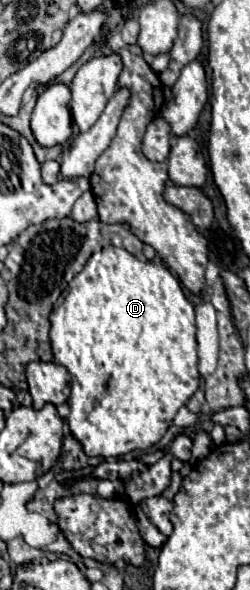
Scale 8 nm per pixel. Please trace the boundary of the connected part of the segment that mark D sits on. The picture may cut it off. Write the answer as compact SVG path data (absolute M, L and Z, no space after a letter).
M106 247L106 249L98 251L98 253L94 253L86 261L84 269L68 283L68 287L64 291L64 299L58 303L58 307L52 309L50 323L52 323L50 339L52 339L54 361L58 365L64 365L70 371L70 375L72 375L72 381L70 381L72 395L68 397L68 405L70 405L68 427L70 427L72 435L82 443L84 453L90 455L90 457L118 457L118 455L126 455L130 451L146 451L146 449L150 449L154 443L158 443L162 439L162 435L170 427L170 423L172 423L174 415L178 413L178 409L182 405L186 405L186 401L198 389L200 375L198 375L194 305L184 295L184 289L182 289L180 281L160 261L140 261L138 257L134 257L132 253L128 253L126 249L120 249L120 247Z

